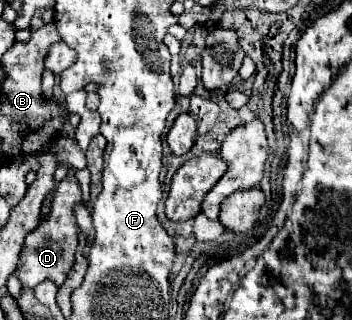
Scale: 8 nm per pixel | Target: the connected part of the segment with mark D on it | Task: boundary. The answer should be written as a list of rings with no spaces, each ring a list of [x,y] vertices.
[[[67,176],[59,182],[53,208],[47,220],[41,220],[39,226],[27,234],[25,246],[19,256],[19,266],[17,266],[17,276],[21,284],[35,288],[43,280],[53,280],[57,286],[61,286],[73,268],[75,262],[75,248],[77,248],[77,224],[73,218],[73,206],[81,200],[81,188],[75,176]]]

